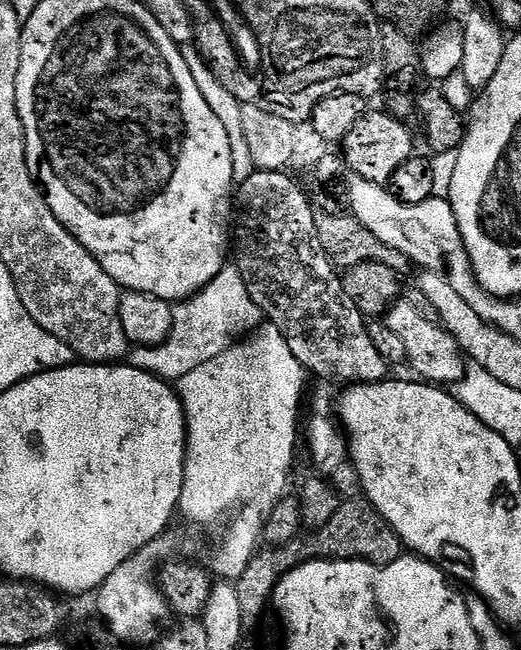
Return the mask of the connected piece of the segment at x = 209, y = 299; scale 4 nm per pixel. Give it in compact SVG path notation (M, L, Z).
M226 266L218 278L189 300L173 307L174 327L164 344L138 346L130 354L134 368L145 369L160 379L177 382L202 364L220 356L238 339L256 330L263 321L264 312L255 304L248 285L236 266Z

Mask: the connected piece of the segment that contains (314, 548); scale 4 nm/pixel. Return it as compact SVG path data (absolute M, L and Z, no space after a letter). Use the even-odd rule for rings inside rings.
M352 500L342 505L326 524L312 534L295 538L285 544L286 552L280 556L280 568L296 568L307 560L368 560L384 567L396 561L402 554L402 543L397 534L388 526L367 501Z

